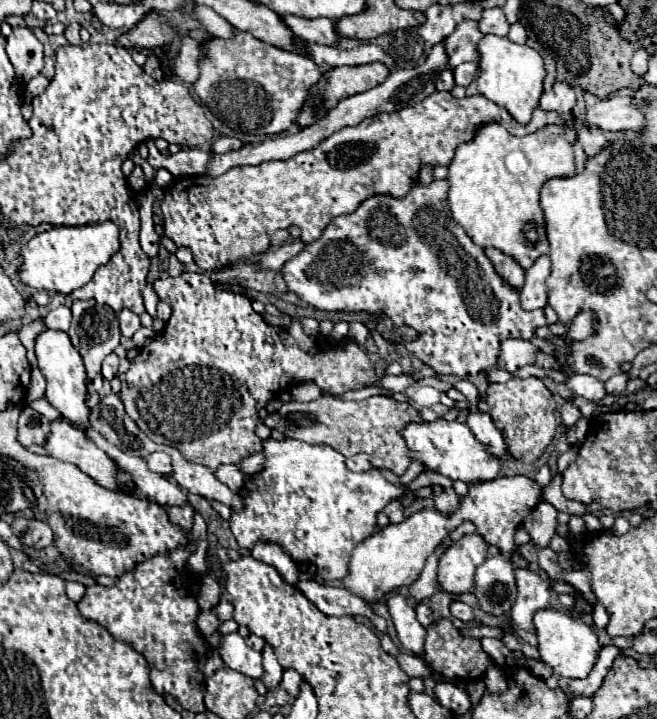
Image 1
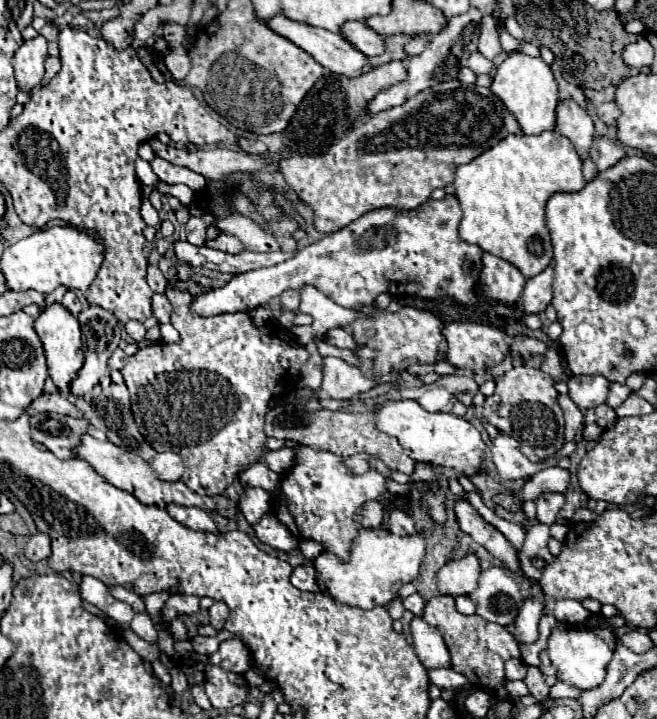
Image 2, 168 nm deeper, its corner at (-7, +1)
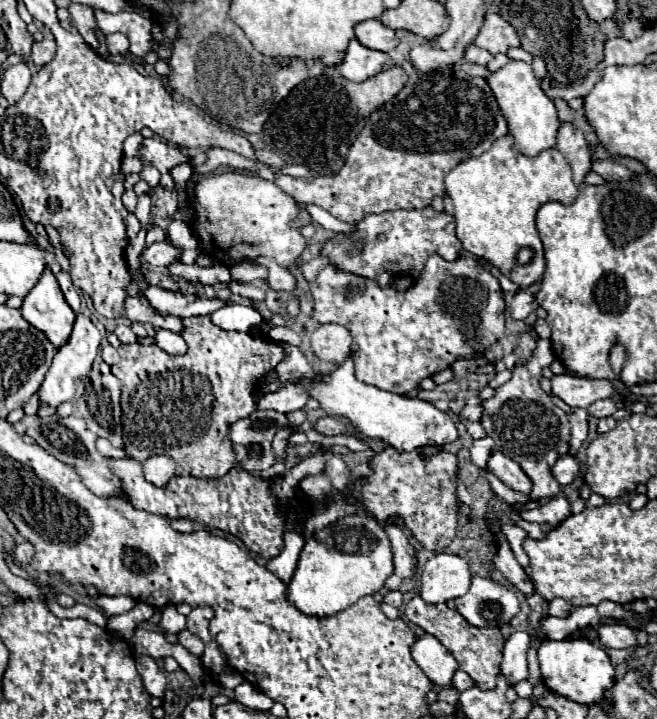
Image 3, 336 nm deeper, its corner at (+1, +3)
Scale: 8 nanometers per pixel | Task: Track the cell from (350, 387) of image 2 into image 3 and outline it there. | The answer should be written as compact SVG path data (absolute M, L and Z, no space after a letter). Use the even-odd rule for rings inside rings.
M286 384L282 386L278 392L272 392L272 394L264 394L258 402L256 402L256 408L262 408L262 410L276 410L276 412L282 412L282 414L288 414L292 410L300 410L306 400L310 398L308 390L302 388L302 386L296 386L296 384Z

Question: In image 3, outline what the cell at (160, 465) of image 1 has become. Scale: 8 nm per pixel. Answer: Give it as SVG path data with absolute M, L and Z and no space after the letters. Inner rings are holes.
M150 456L148 460L144 460L142 468L144 468L144 478L154 486L162 488L174 476L176 464L170 456Z

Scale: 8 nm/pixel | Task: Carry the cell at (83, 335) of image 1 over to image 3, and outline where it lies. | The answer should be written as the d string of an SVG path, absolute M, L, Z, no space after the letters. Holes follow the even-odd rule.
M78 314L76 316L76 322L74 322L74 330L68 338L68 342L64 344L64 348L58 348L56 356L54 356L54 362L52 362L52 368L48 370L46 378L44 378L44 384L40 386L38 390L38 396L40 396L40 404L48 404L52 408L56 408L58 404L62 402L70 402L76 394L76 388L78 388L78 382L82 378L88 376L90 368L92 368L92 360L98 352L98 346L100 346L100 332L98 328L90 322L90 318Z

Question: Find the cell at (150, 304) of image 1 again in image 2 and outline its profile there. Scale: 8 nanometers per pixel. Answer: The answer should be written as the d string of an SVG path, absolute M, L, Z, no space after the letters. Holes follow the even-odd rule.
M148 266L148 286L154 290L154 292L164 292L164 288L166 288L166 278L164 278L164 274L156 268L156 266Z

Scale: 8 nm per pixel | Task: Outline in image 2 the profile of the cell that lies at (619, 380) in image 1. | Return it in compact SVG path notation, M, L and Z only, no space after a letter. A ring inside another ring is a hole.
M614 382L614 384L610 384L610 394L608 394L606 404L612 406L612 408L618 408L628 398L628 394L630 394L630 388L626 384Z

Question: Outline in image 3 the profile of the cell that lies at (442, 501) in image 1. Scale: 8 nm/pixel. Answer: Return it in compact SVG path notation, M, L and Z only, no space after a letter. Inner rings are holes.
M504 540L498 542L498 552L496 552L496 556L494 556L494 564L496 564L496 568L502 572L502 576L504 576L508 582L512 582L512 584L516 586L516 590L520 590L524 596L536 594L532 580L528 578L528 574L524 572L524 568L516 562L516 558L514 558L508 542L504 542Z

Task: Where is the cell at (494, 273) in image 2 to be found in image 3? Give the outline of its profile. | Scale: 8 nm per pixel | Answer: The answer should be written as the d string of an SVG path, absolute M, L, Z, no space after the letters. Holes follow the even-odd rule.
M432 254L416 282L406 290L380 288L376 280L364 280L364 276L352 276L352 272L340 272L340 268L328 264L310 282L310 292L314 298L312 318L316 322L334 322L348 328L352 336L350 358L356 366L356 378L400 396L416 390L424 378L446 370L456 360L476 358L504 334L502 288L486 268L470 258L448 262L442 256Z

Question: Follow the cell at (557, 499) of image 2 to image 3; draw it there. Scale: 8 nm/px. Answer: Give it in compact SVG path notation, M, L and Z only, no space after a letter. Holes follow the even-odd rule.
M538 340L538 344L540 346L534 352L532 360L522 366L516 366L512 370L512 378L502 384L492 398L484 402L482 416L482 426L486 430L486 436L494 440L494 450L504 452L512 460L518 460L522 470L534 482L532 500L552 498L560 494L560 484L552 476L552 464L556 464L556 460L560 456L566 456L570 450L568 416L554 402L550 402L550 396L540 388L542 366L538 362L542 362L542 358L546 356L542 346L550 346L550 342Z

